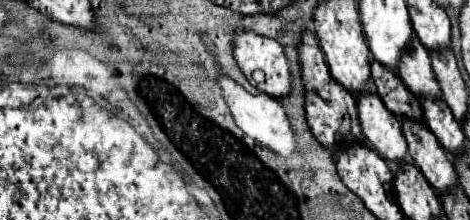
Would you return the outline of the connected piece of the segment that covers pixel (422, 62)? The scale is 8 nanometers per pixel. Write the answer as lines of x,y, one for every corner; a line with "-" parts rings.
411,34
411,48
407,48
407,56
399,60
397,74
413,94
431,94
435,98
441,98
439,84
431,70
429,50
419,44
419,38
415,34

